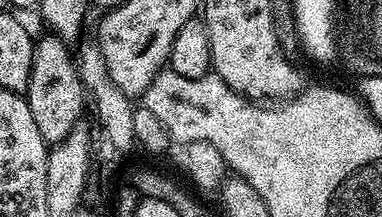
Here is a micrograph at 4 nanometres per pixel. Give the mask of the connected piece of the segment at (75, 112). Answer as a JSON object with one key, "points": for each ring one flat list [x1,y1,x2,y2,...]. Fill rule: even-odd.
{"points":[[55,35,47,36,41,41,39,38,34,44,34,63,30,67,30,83,26,100,30,107,30,115,34,115,34,123,38,123,38,131,42,131,42,139,48,142,49,146,54,146,62,139,66,139,66,135,70,135,72,129,77,128,79,121,76,120,84,111,84,101,86,103,86,90,79,77,73,52,68,51,69,46]]}

